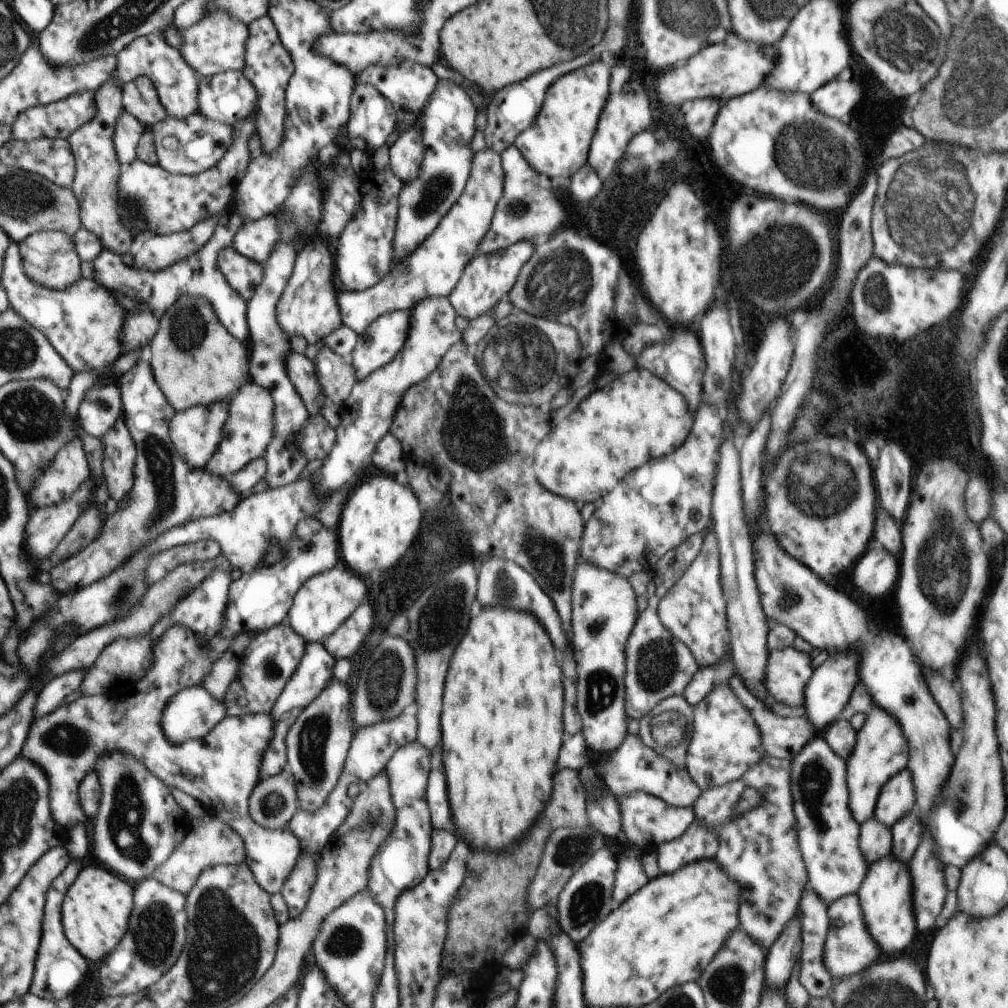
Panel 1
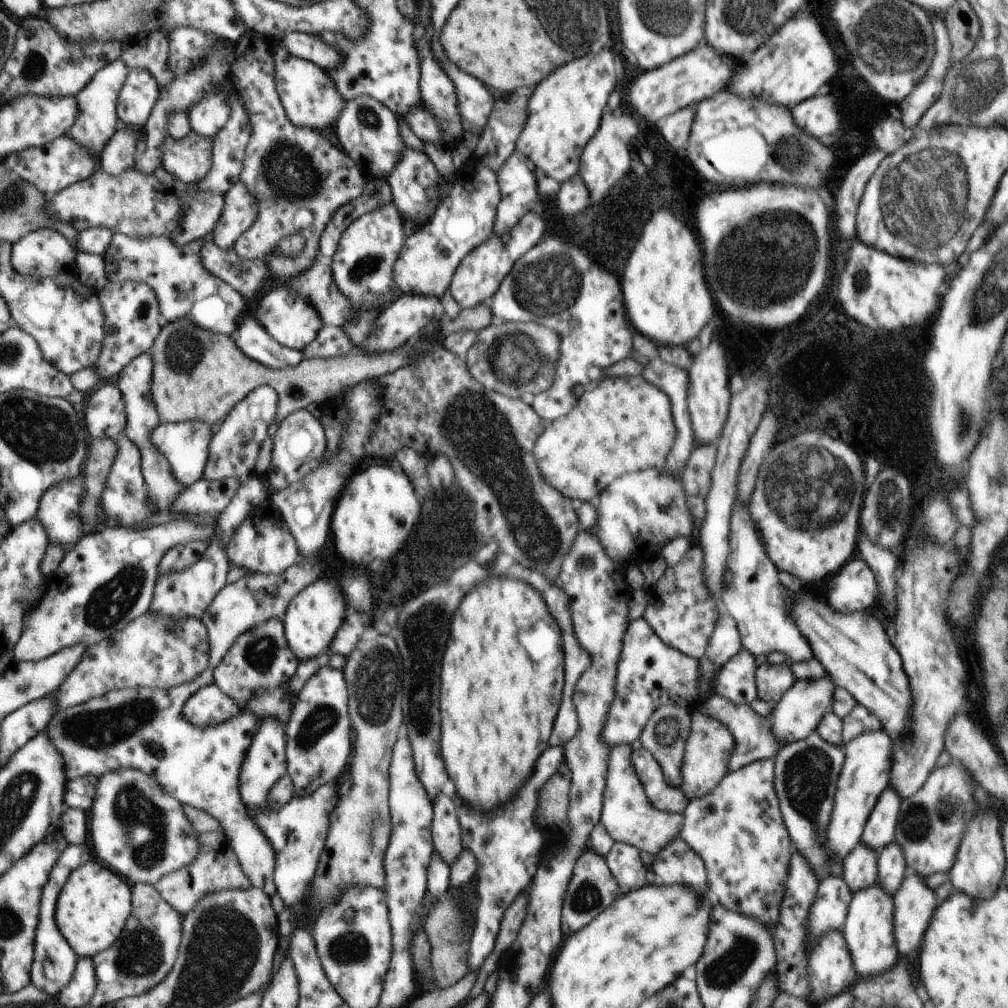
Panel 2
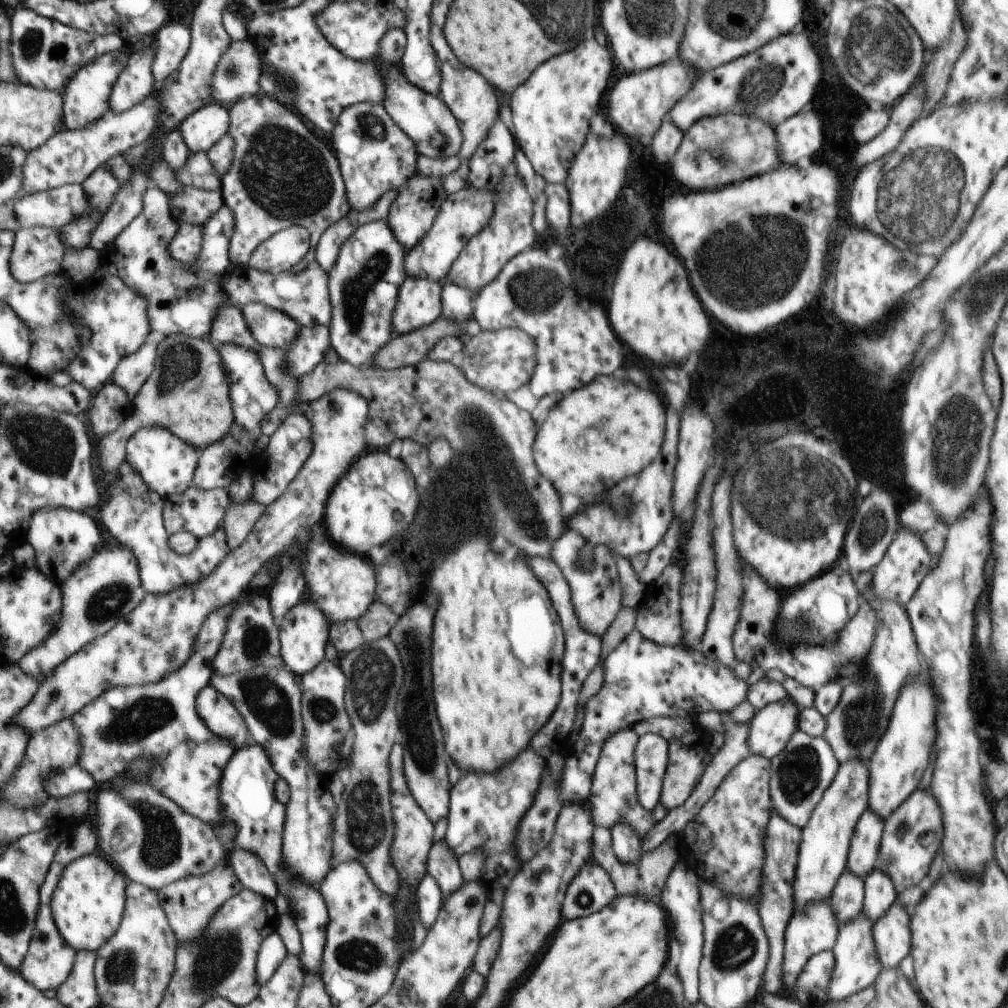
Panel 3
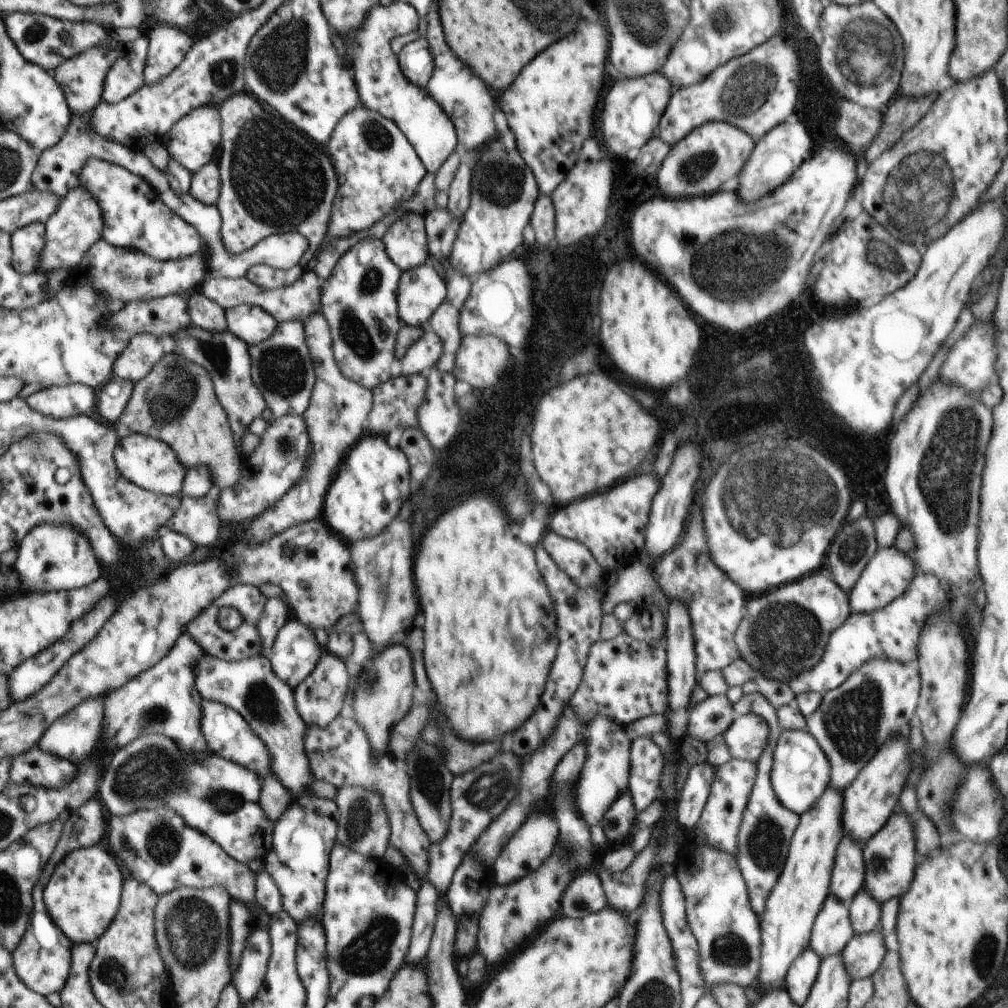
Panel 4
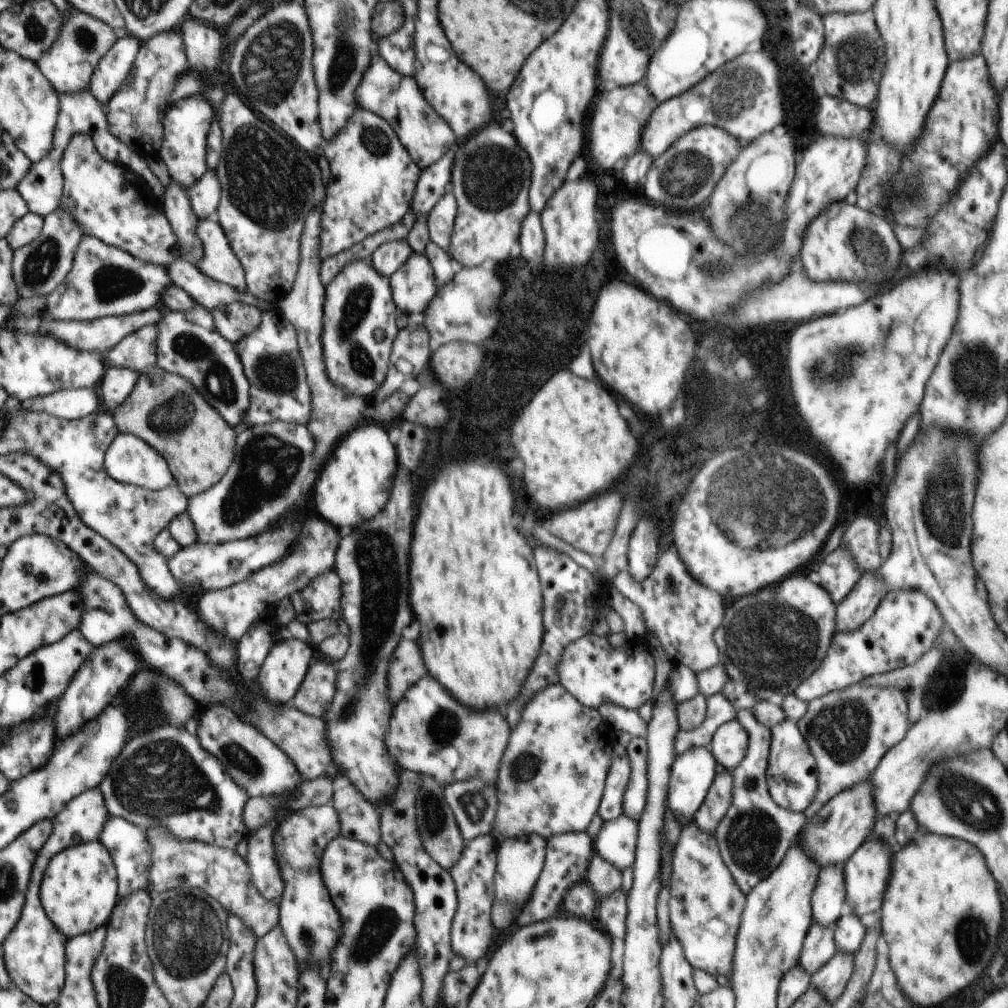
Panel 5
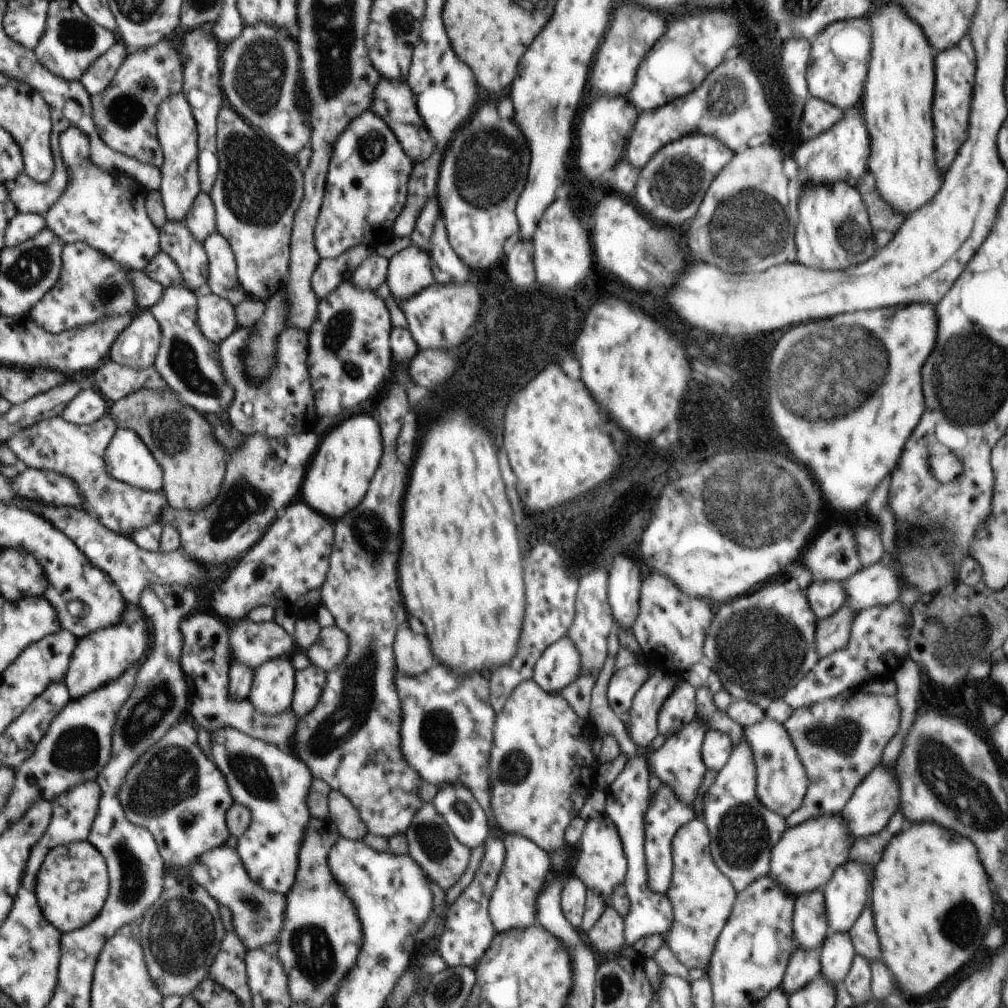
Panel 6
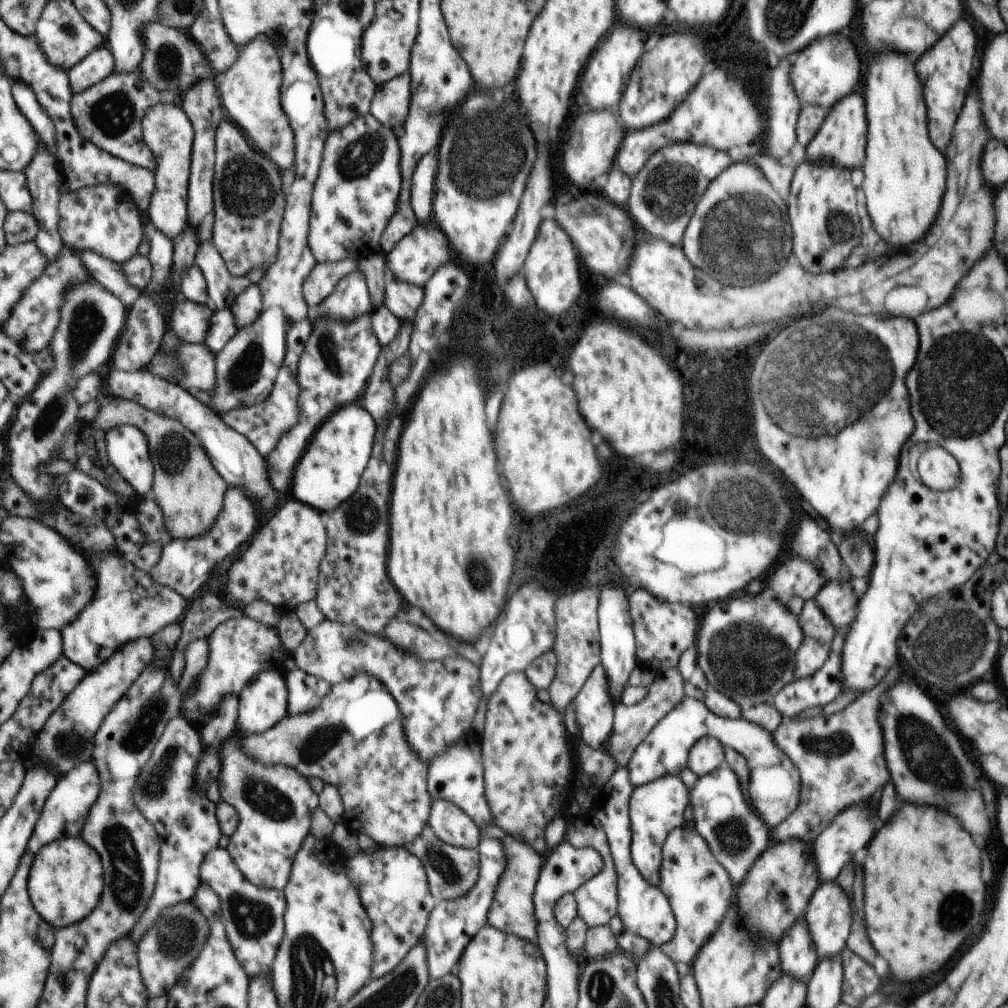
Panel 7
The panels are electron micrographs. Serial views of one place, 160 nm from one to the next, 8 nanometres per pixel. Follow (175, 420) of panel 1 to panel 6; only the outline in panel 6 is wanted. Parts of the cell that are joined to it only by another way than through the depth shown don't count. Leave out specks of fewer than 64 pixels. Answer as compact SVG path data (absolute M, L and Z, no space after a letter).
M117 428L104 453L107 473L147 491L163 488L163 470L144 441L130 429Z

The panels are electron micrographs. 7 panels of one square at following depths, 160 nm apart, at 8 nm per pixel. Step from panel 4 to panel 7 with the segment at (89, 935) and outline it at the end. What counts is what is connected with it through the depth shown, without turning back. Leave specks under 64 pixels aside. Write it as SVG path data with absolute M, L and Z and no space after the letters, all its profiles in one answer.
M81 836L62 837L44 845L30 869L27 891L34 908L56 930L86 918L98 904L103 888L101 856Z

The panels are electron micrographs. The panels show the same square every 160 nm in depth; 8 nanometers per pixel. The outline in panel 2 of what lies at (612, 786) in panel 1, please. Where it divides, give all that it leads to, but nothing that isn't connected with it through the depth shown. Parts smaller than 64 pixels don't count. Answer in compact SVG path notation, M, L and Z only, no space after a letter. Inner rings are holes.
M562 746L548 748L544 756L540 758L532 780L524 784L522 794L518 794L508 804L508 808L498 808L496 814L492 814L490 818L480 816L478 812L470 810L466 804L457 800L462 846L464 849L471 850L477 858L475 877L479 900L475 910L477 919L472 933L470 954L468 954L470 970L478 970L484 964L484 958L494 950L496 936L498 936L500 922L506 908L522 890L526 890L526 886L531 884L533 876L537 873L542 856L540 851L543 836L538 826L534 826L532 822L534 810L536 810L536 794L540 784L544 784L558 770L562 762L564 762L564 748ZM644 747L632 750L630 762L649 801L658 810L683 814L690 802L689 798L679 787L670 786L666 782L659 762L649 750Z

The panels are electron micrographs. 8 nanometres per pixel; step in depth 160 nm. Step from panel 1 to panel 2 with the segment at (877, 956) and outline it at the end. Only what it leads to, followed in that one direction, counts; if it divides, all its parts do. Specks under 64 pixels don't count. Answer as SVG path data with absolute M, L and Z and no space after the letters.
M834 929L826 934L822 934L809 954L807 971L809 972L811 986L811 996L808 998L808 1001L813 1006L821 1004L826 999L832 998L837 994L850 990L857 982L858 976L854 968L853 958L851 957L849 946L842 930Z

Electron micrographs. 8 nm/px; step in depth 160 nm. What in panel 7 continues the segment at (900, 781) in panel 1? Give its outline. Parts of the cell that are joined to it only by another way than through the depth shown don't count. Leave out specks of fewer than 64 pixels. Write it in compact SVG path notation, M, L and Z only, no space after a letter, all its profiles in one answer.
M804 917L783 932L779 951L783 974L807 980L820 958Z

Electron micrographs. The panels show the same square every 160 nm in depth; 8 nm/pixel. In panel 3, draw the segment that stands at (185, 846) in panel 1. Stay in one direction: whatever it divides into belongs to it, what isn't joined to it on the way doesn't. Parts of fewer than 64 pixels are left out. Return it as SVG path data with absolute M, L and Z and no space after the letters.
M229 859L220 863L215 869L201 875L190 875L171 882L157 891L162 908L167 914L170 926L177 938L177 944L197 941L203 930L214 920L214 913L242 889L242 883L235 875Z

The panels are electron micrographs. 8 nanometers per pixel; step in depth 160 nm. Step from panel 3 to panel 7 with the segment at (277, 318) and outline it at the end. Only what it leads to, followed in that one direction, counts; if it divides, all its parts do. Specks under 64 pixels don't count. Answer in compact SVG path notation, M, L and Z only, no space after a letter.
M181 297L167 322L167 329L172 329L181 338L181 342L204 343L214 311L208 305L201 305Z

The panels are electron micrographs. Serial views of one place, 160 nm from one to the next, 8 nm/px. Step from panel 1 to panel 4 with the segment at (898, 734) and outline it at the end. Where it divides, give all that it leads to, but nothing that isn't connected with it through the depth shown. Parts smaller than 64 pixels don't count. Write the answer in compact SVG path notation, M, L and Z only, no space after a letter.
M829 785L822 796L805 813L799 815L785 867L760 916L761 969L754 986L758 992L773 991L784 983L790 965L811 942L814 921L831 892L837 848L845 836L842 822L843 792Z

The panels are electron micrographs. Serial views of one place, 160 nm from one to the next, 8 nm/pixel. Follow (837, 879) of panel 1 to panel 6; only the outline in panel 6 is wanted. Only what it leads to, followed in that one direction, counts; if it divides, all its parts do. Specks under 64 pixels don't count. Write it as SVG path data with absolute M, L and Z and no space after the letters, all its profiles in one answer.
M764 720L743 727L744 738L752 749L757 768L757 795L760 802L784 818L802 806L809 778L787 728L777 720Z

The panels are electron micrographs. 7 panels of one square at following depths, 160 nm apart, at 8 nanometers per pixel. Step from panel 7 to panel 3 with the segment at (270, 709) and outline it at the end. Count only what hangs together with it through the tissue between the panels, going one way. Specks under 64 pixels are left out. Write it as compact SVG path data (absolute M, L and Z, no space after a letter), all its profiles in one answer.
M307 597L298 601L281 618L279 624L279 641L281 644L281 657L285 668L292 673L302 676L314 670L325 658L324 650L329 641L329 618L317 607L316 603Z

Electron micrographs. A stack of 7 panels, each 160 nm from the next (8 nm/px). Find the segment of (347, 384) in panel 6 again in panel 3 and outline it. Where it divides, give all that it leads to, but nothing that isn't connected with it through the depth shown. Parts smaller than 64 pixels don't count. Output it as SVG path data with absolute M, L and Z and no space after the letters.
M375 220L361 224L340 244L334 266L327 272L332 316L329 324L331 346L343 361L352 366L366 369L373 366L373 356L394 338L397 333L392 330L392 315L396 306L400 285L407 276L403 260L405 250L394 236L388 220Z

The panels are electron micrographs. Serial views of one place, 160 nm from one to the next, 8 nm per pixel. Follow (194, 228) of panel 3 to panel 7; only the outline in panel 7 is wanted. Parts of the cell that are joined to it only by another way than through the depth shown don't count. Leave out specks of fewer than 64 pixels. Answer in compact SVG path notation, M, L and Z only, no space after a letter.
M94 185L64 193L58 200L58 233L63 244L75 251L92 251L118 264L139 254L143 237L142 212L114 185Z

